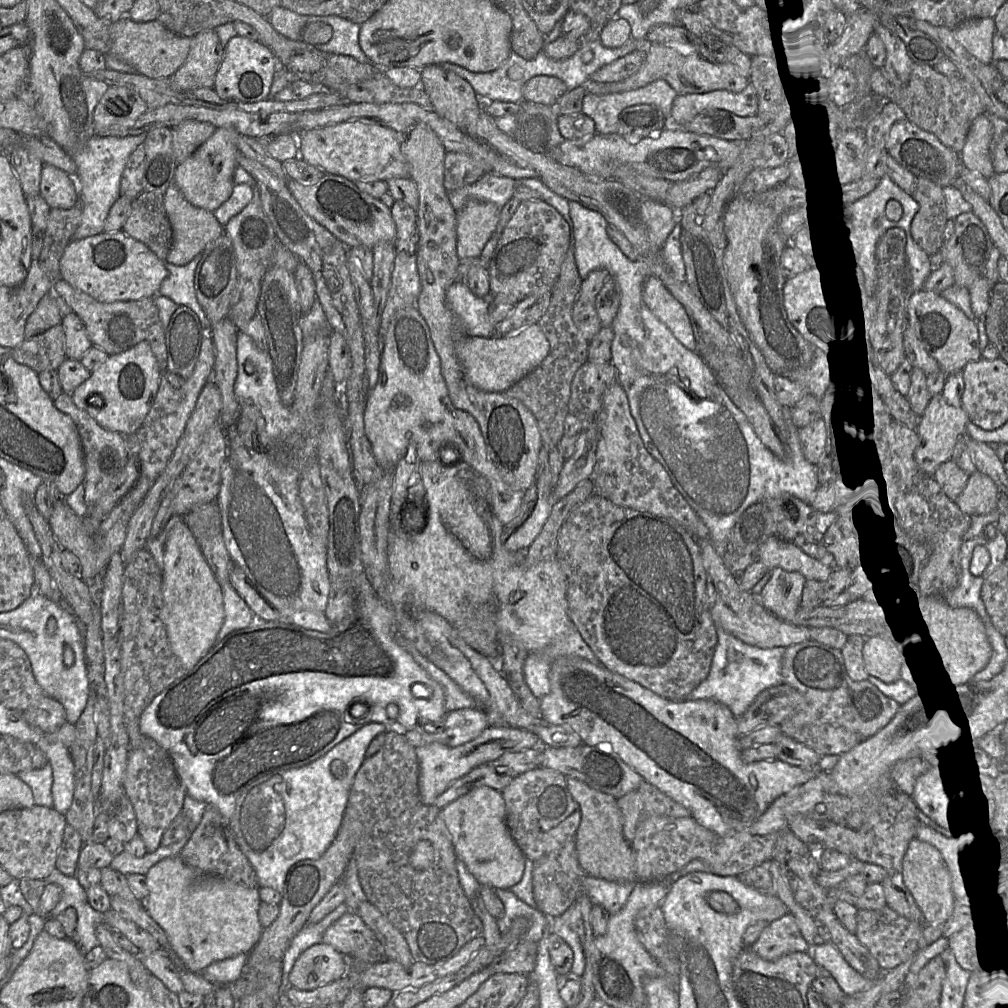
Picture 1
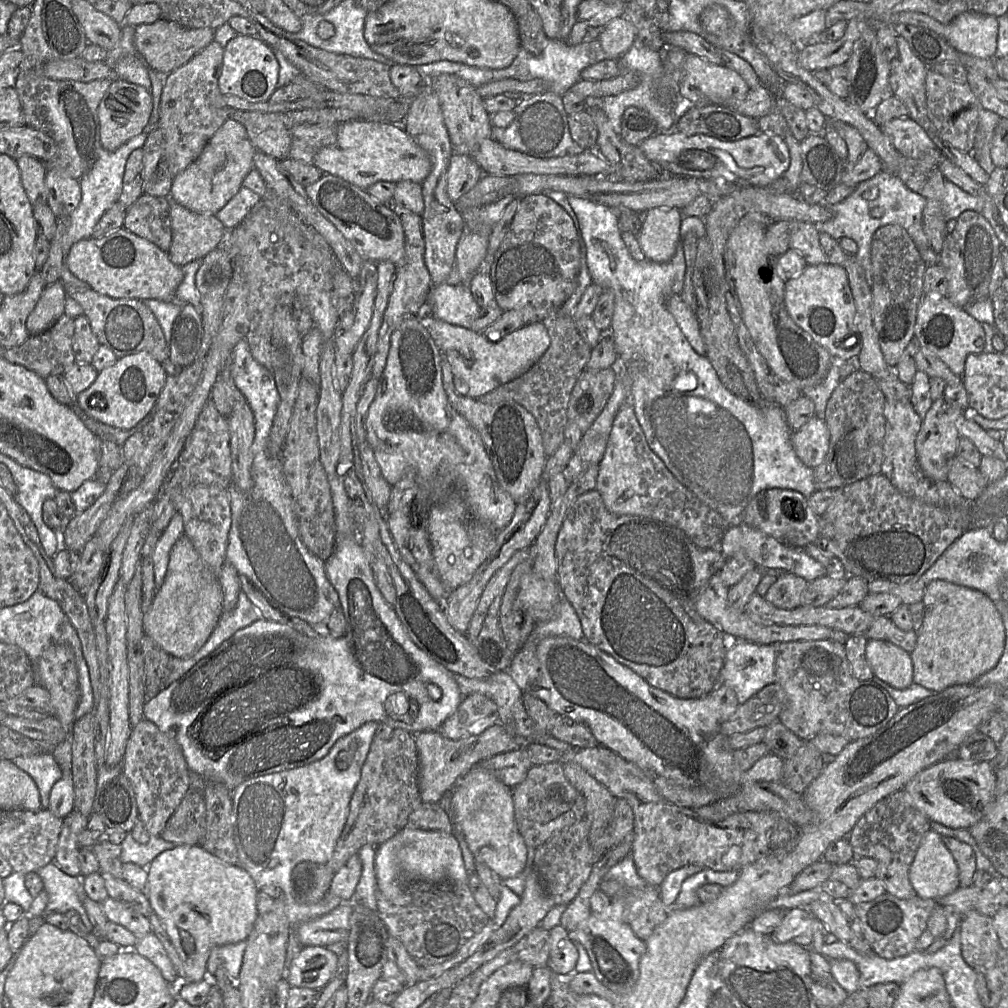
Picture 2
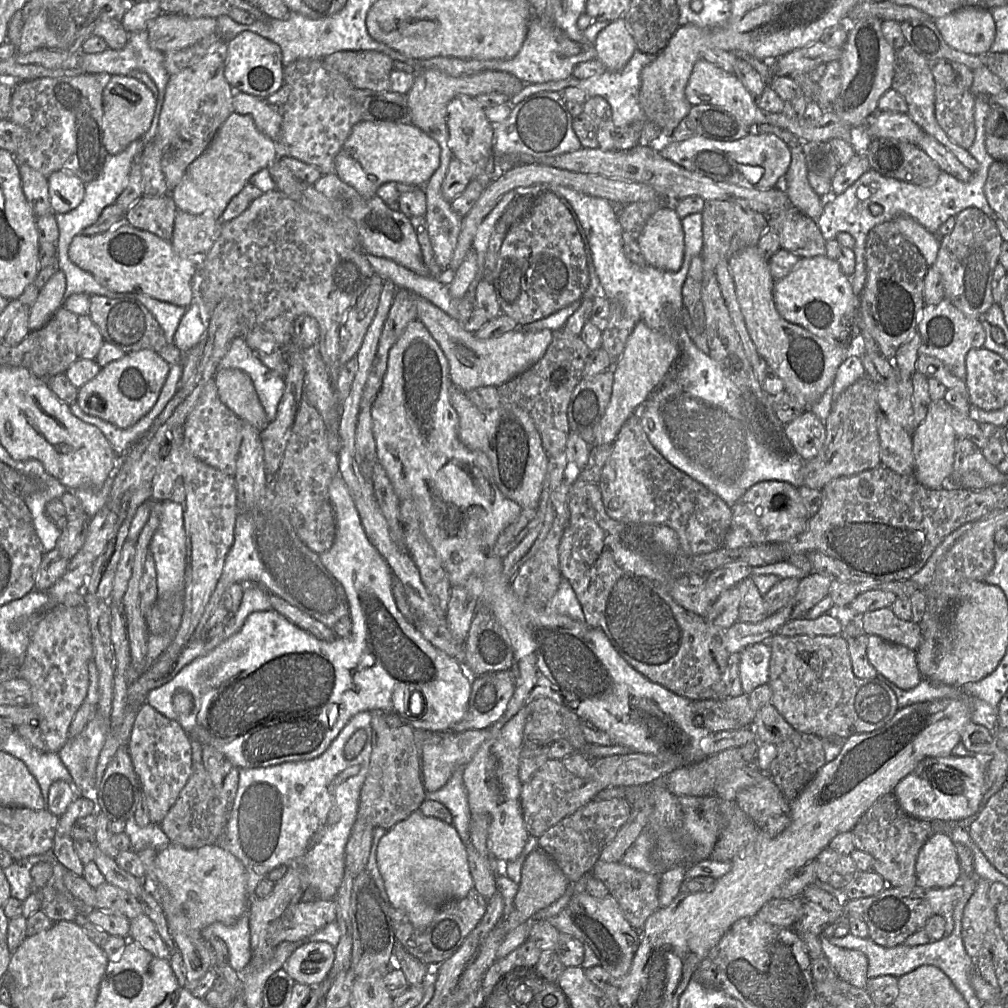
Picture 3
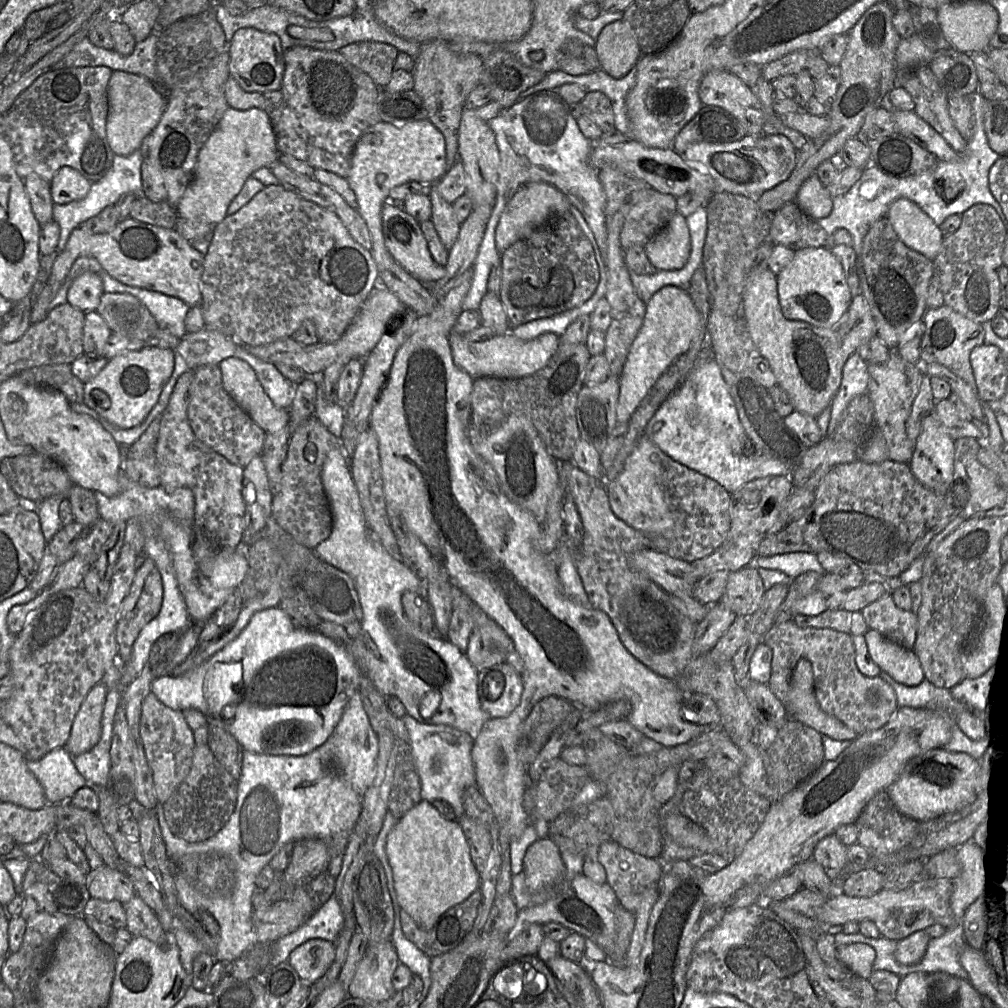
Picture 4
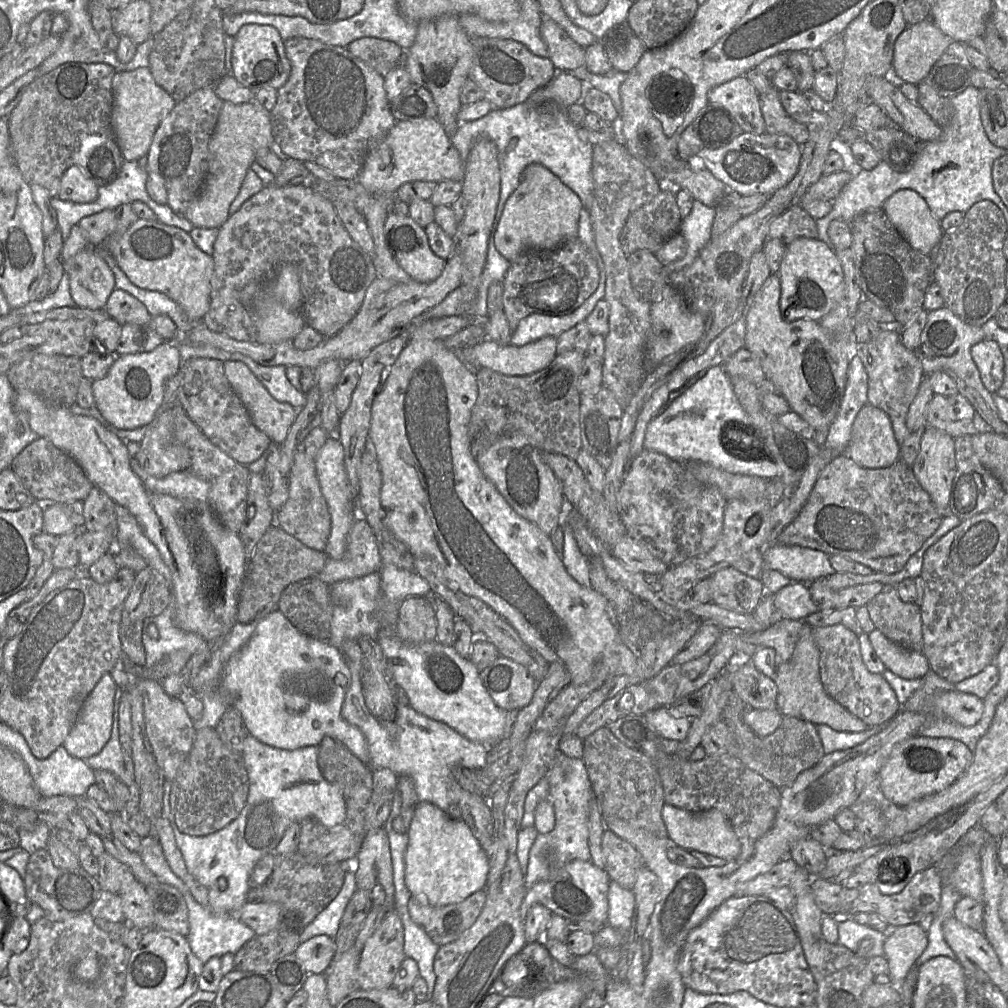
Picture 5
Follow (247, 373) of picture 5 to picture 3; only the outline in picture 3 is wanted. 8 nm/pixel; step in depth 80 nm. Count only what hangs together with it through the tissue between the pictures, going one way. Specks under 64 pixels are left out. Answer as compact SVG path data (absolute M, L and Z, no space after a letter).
M219 369L214 377L221 402L257 429L268 425L251 378L239 369Z

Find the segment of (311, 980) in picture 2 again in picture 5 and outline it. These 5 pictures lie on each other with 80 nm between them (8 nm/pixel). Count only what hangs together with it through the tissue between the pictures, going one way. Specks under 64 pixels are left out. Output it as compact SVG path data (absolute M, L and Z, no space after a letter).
M317 935L300 943L294 954L308 974L324 974L336 954L336 943L327 935Z

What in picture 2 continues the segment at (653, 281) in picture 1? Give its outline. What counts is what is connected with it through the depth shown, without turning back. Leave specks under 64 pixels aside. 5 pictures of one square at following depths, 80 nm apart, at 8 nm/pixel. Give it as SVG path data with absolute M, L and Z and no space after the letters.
M680 294L670 296L666 301L666 307L675 318L676 323L693 349L698 354L705 355L705 344L699 322L695 313L682 300Z

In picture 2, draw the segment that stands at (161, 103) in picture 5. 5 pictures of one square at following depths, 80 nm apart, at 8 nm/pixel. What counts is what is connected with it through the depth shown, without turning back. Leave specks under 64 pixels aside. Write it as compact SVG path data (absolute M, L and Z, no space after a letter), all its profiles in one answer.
M122 79L112 81L98 107L102 147L107 151L116 151L129 139L142 133L148 124L152 108L153 99L146 88Z

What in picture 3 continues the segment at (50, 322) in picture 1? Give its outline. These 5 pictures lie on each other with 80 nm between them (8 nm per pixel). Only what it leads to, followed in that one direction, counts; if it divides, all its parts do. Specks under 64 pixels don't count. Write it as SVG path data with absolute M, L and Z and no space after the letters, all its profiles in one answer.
M58 270L40 290L29 314L29 330L44 327L59 308L64 306L65 274Z

